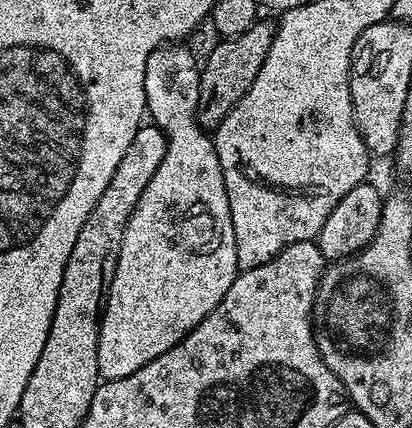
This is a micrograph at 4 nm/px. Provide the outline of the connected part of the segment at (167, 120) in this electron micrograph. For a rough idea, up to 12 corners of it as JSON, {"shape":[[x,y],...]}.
{"shape":[[146,58],[168,138],[126,222],[101,381],[166,354],[238,275],[201,65]]}

